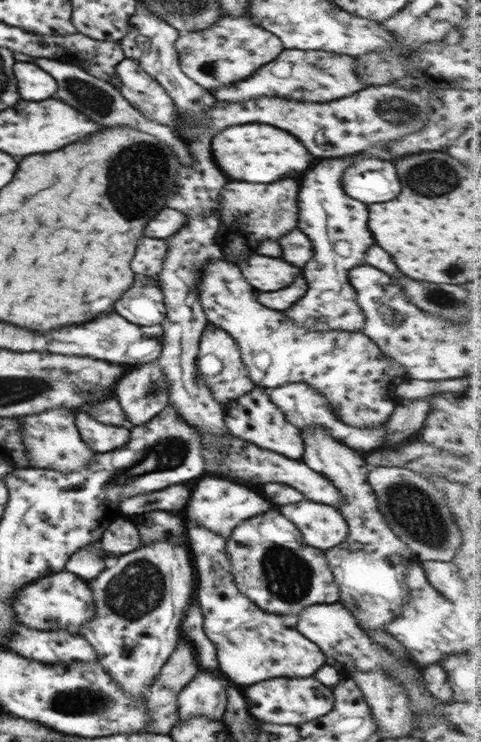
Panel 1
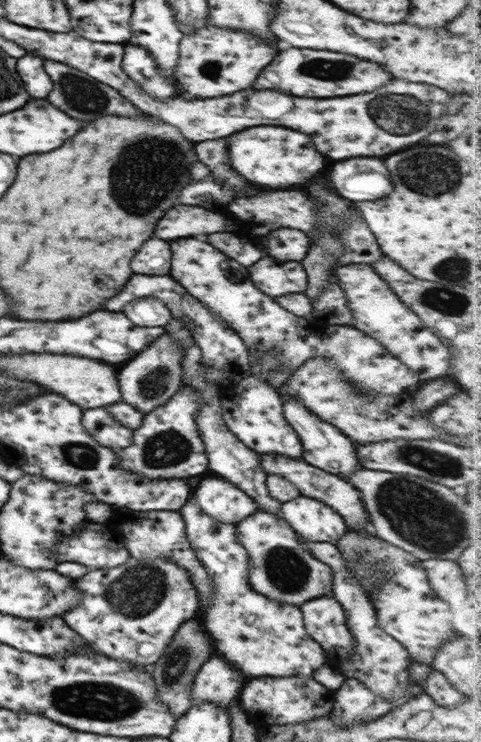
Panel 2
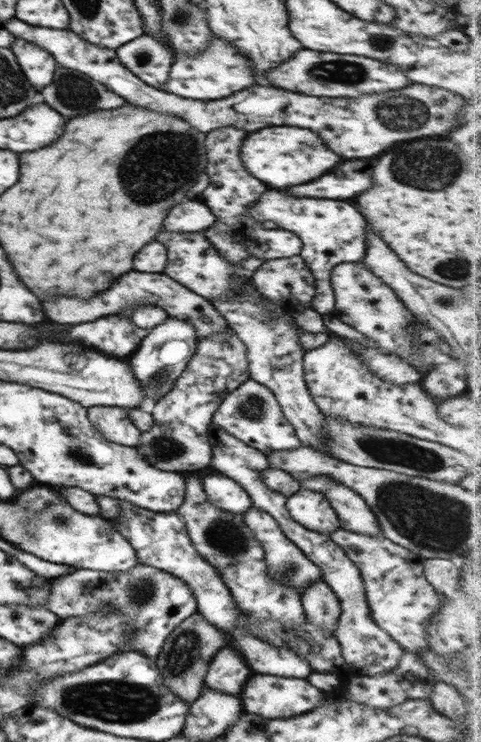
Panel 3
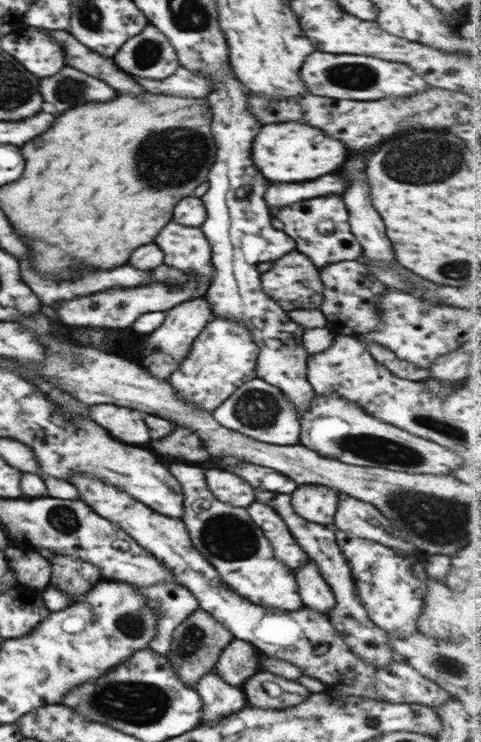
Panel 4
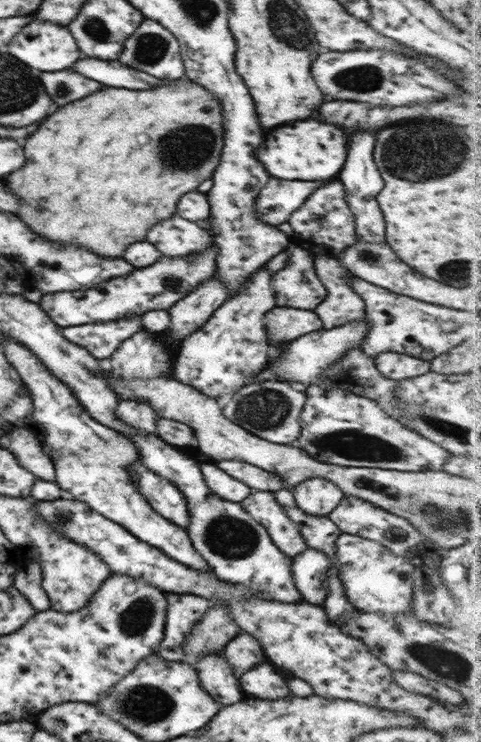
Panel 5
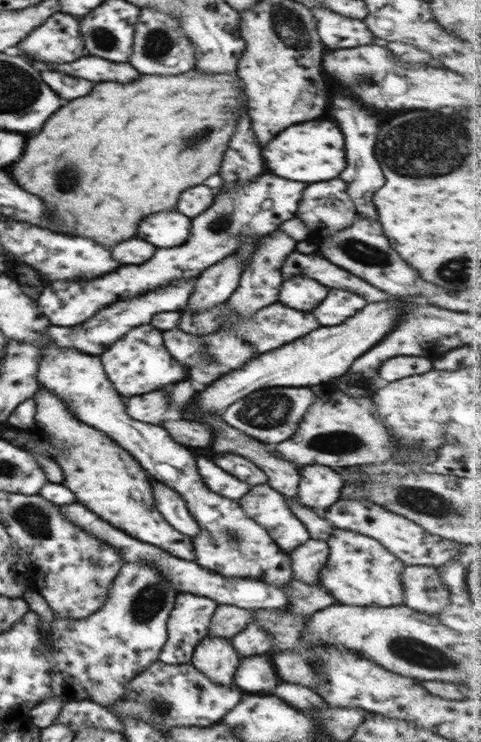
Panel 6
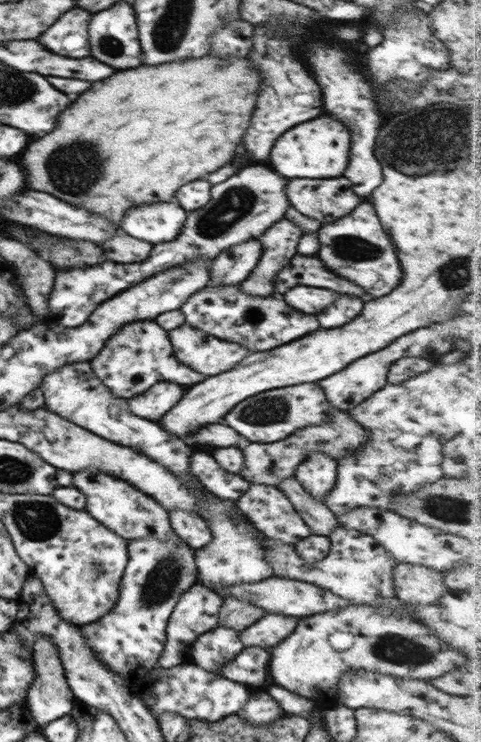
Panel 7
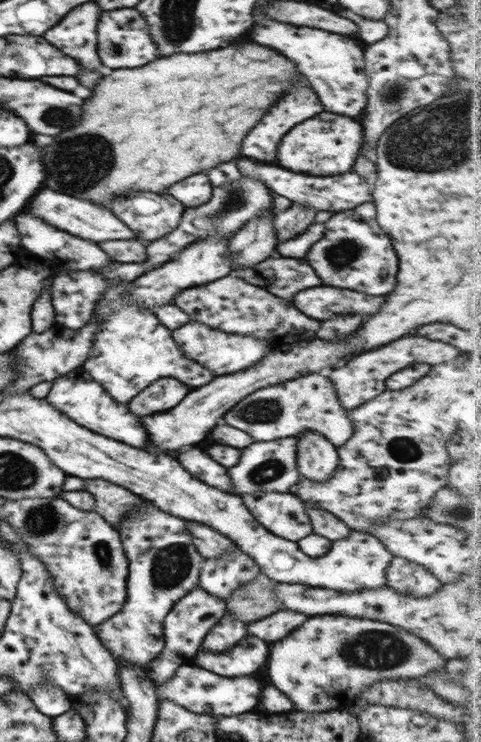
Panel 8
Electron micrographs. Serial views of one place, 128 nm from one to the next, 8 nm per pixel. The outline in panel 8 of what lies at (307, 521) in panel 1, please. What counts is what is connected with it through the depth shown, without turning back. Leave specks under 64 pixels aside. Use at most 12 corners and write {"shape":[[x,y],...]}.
{"shape":[[298,434],[297,470],[324,482],[339,454],[324,435]]}

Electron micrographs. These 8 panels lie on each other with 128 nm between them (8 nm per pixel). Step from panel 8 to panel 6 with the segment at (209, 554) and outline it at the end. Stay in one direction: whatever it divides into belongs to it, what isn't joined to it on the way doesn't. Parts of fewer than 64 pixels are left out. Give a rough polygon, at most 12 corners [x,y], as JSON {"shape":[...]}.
{"shape":[[151,481],[155,507],[190,538],[201,527],[173,488]]}

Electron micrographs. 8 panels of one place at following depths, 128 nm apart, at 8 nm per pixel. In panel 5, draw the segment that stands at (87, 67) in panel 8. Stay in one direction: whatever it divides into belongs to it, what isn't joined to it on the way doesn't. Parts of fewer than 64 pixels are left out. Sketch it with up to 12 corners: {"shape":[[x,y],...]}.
{"shape":[[32,22],[8,52],[42,72],[80,60],[68,28]]}

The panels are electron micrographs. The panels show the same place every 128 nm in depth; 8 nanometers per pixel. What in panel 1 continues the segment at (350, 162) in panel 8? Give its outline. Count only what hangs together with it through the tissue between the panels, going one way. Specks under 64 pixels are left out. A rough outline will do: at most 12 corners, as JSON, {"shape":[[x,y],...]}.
{"shape":[[268,124],[212,138],[218,168],[262,184],[302,176],[318,160]]}

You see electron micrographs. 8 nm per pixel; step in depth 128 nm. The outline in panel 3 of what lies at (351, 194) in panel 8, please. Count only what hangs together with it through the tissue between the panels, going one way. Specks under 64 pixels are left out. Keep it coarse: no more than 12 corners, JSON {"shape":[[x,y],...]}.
{"shape":[[262,194],[256,220],[303,242],[315,278],[310,305],[331,316],[331,270],[364,259],[366,222],[354,204]]}

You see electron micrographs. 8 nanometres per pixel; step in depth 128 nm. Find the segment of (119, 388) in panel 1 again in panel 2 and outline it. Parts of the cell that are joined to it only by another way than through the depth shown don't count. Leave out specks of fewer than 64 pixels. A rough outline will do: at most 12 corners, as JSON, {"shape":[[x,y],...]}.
{"shape":[[166,332],[120,365],[122,401],[148,414],[184,385]]}

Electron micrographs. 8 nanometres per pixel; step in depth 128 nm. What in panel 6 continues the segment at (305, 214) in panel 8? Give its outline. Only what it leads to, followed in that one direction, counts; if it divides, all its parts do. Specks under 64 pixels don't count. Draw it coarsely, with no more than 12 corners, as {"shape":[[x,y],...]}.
{"shape":[[276,230],[242,271],[227,306],[244,321],[279,302],[297,241]]}

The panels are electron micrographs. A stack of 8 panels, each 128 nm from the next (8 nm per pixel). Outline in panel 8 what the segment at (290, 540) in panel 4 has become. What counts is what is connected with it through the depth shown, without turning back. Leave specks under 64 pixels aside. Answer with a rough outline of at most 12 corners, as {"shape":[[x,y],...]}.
{"shape":[[288,492],[241,496],[272,534],[313,533],[305,503]]}

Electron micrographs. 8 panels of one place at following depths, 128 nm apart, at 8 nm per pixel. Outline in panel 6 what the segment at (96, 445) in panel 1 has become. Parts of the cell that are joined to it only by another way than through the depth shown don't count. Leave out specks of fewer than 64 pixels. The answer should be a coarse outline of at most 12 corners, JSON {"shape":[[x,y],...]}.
{"shape":[[167,390],[122,396],[130,418],[160,425]]}

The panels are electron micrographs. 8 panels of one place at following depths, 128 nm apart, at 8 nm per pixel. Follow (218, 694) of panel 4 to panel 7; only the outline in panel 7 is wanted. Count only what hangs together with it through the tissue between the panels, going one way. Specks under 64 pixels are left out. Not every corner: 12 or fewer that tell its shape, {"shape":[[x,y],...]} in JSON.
{"shape":[[217,626],[201,634],[192,662],[220,673],[244,650],[239,633]]}

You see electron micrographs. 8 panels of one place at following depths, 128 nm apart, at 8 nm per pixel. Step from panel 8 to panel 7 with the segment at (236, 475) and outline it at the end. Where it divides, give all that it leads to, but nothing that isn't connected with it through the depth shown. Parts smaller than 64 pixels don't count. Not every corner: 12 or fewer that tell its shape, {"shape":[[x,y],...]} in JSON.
{"shape":[[349,411],[274,443],[241,449],[250,484],[294,478],[313,452],[336,461],[361,450],[367,430]]}

